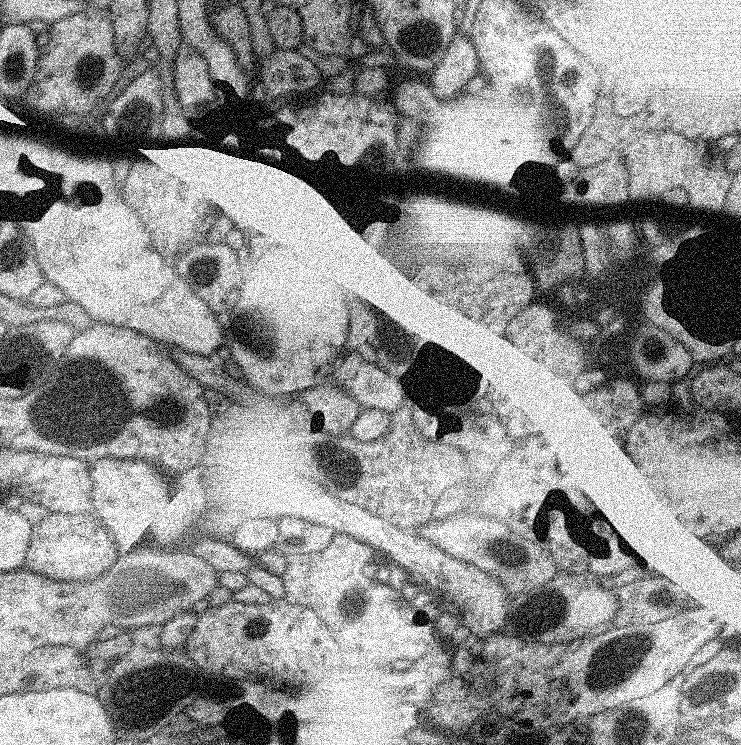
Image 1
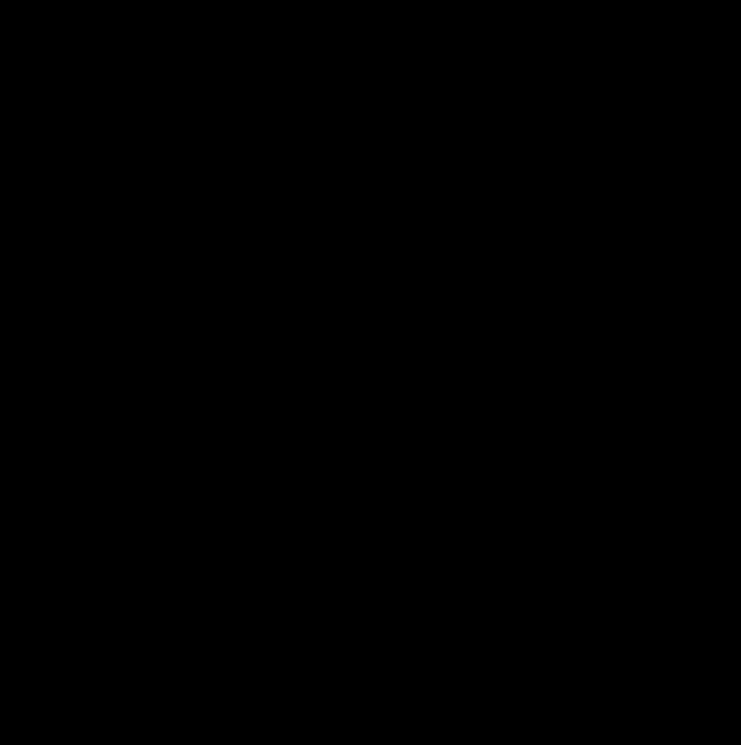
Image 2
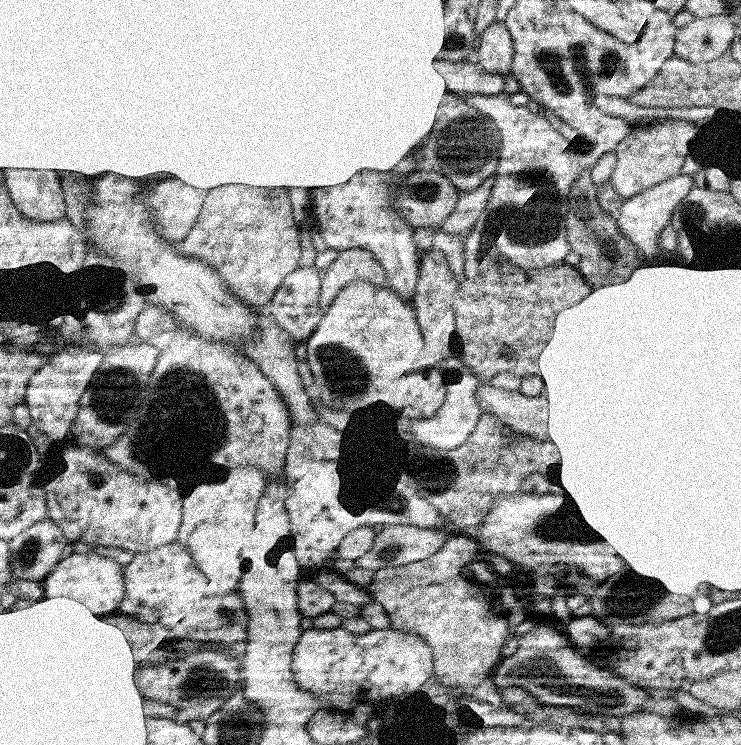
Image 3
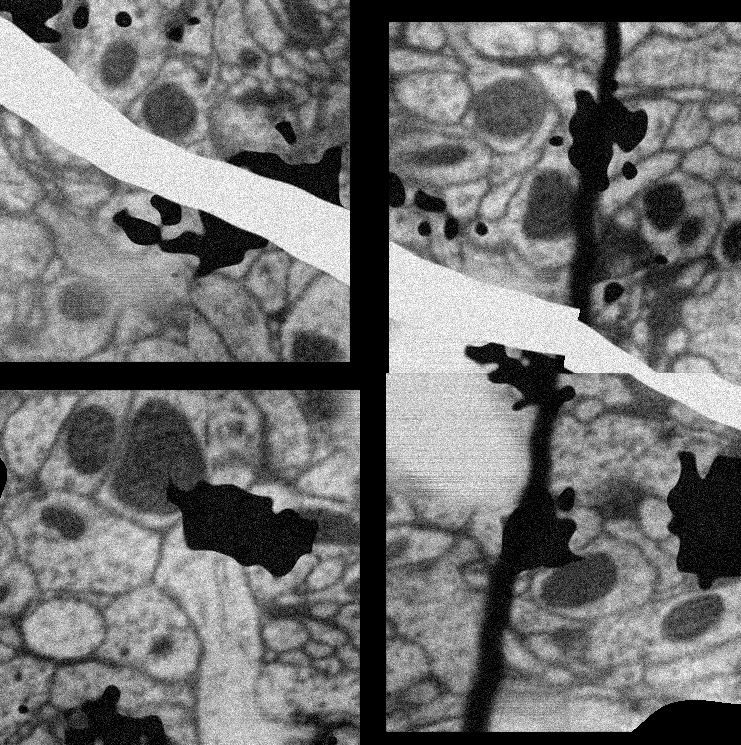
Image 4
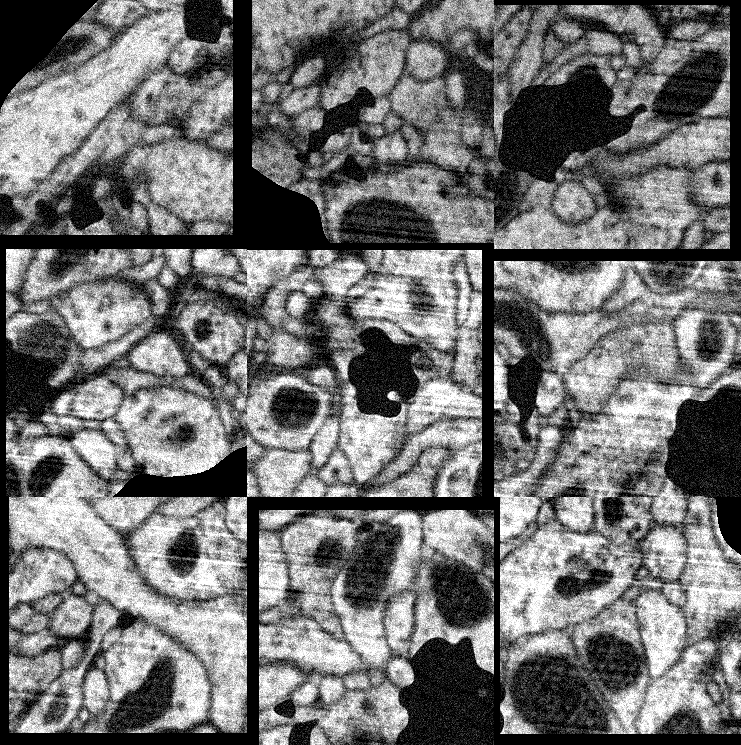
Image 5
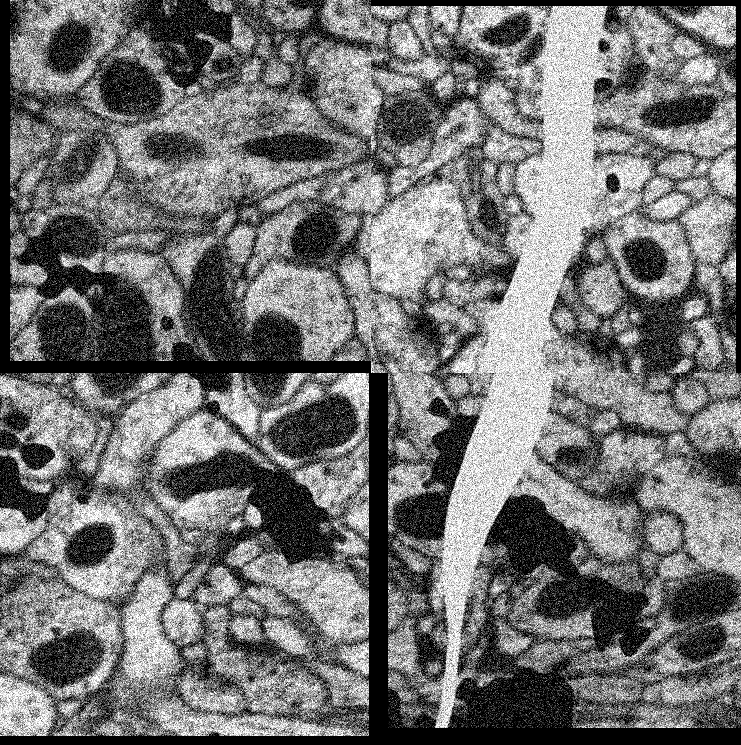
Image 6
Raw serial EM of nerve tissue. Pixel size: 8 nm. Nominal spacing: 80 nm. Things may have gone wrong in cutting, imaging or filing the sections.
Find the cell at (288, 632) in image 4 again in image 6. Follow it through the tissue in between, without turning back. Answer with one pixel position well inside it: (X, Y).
(221, 586)

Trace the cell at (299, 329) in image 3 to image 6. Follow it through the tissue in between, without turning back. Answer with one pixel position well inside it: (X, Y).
(240, 243)

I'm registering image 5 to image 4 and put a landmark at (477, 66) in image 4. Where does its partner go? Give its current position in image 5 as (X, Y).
(93, 363)

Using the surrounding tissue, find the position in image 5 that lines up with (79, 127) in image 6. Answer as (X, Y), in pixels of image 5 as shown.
(733, 348)

